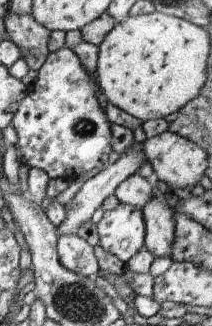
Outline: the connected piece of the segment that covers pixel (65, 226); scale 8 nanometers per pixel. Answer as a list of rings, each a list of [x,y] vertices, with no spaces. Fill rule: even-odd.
[[[139,141],[136,142],[127,153],[120,155],[120,158],[115,163],[109,163],[94,177],[88,179],[73,197],[73,203],[71,203],[71,207],[69,207],[69,211],[67,211],[67,217],[60,223],[61,225],[59,224],[56,227],[55,233],[59,236],[75,235],[77,229],[79,229],[81,225],[85,225],[85,223],[93,217],[93,212],[101,207],[103,201],[105,201],[109,195],[114,194],[117,185],[125,181],[130,175],[137,174],[139,167],[141,167],[145,161],[147,161],[147,157],[145,157],[145,151],[143,151],[143,141]]]

